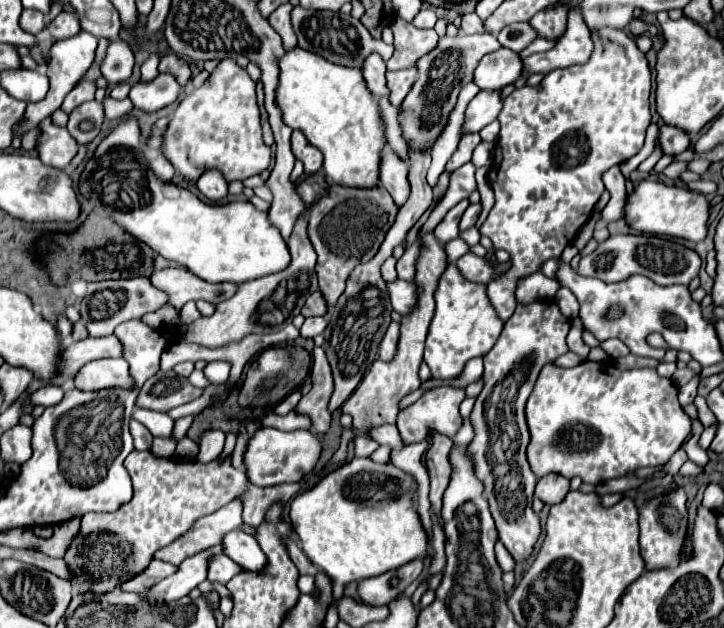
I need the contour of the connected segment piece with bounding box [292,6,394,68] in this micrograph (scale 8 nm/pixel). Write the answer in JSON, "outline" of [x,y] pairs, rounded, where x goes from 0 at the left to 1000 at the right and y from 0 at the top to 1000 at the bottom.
{"outline":[[[409,10],[403,16],[403,38],[406,38],[406,51],[412,57],[412,73],[417,80],[436,83],[439,89],[445,89],[461,102],[497,108],[500,96],[514,83],[525,83],[530,96],[536,96],[544,86],[544,73],[536,73],[528,64],[517,64],[511,57],[511,51],[500,41],[500,35],[494,35],[492,29],[486,29],[481,22],[439,19],[439,16],[423,16],[417,10]]]}

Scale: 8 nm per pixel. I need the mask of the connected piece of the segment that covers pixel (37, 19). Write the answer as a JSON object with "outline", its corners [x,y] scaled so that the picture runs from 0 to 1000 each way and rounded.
{"outline":[[[30,16],[28,41],[30,41],[33,51],[52,54],[52,51],[61,48],[61,41],[64,41],[64,35],[61,35],[61,22],[52,22],[52,16]]]}

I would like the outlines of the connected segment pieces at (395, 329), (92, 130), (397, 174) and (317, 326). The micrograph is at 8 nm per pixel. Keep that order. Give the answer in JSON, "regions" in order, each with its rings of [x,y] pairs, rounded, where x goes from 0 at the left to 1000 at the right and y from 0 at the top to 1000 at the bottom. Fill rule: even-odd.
{"regions":[[[[541,513],[530,541],[528,541],[528,548],[525,548],[525,557],[522,557],[525,573],[530,573],[530,576],[544,573],[544,564],[550,557],[550,538],[552,538],[552,519],[547,513]]],[[[127,159],[127,162],[108,169],[108,175],[97,182],[91,204],[110,229],[122,229],[135,217],[141,194],[144,194],[144,169]]],[[[533,239],[525,258],[525,290],[541,312],[544,325],[552,331],[561,325],[561,315],[566,312],[566,293],[564,293],[564,261],[552,255],[541,239]]],[[[439,503],[439,506],[423,506],[420,519],[414,522],[414,535],[417,538],[434,538],[434,535],[445,532],[448,522],[450,522],[450,510],[445,503]]]]}

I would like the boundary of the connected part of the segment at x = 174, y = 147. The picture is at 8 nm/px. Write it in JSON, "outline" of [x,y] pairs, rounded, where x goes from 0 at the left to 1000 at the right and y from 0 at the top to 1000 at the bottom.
{"outline":[[[312,92],[301,102],[301,108],[290,118],[290,124],[273,140],[254,153],[246,166],[235,197],[224,213],[224,239],[232,258],[251,277],[254,287],[271,290],[287,271],[304,271],[312,290],[340,287],[345,280],[356,280],[370,271],[376,258],[376,239],[362,223],[362,201],[359,201],[359,175],[354,166],[354,143],[351,127],[334,111],[320,92]]]}

